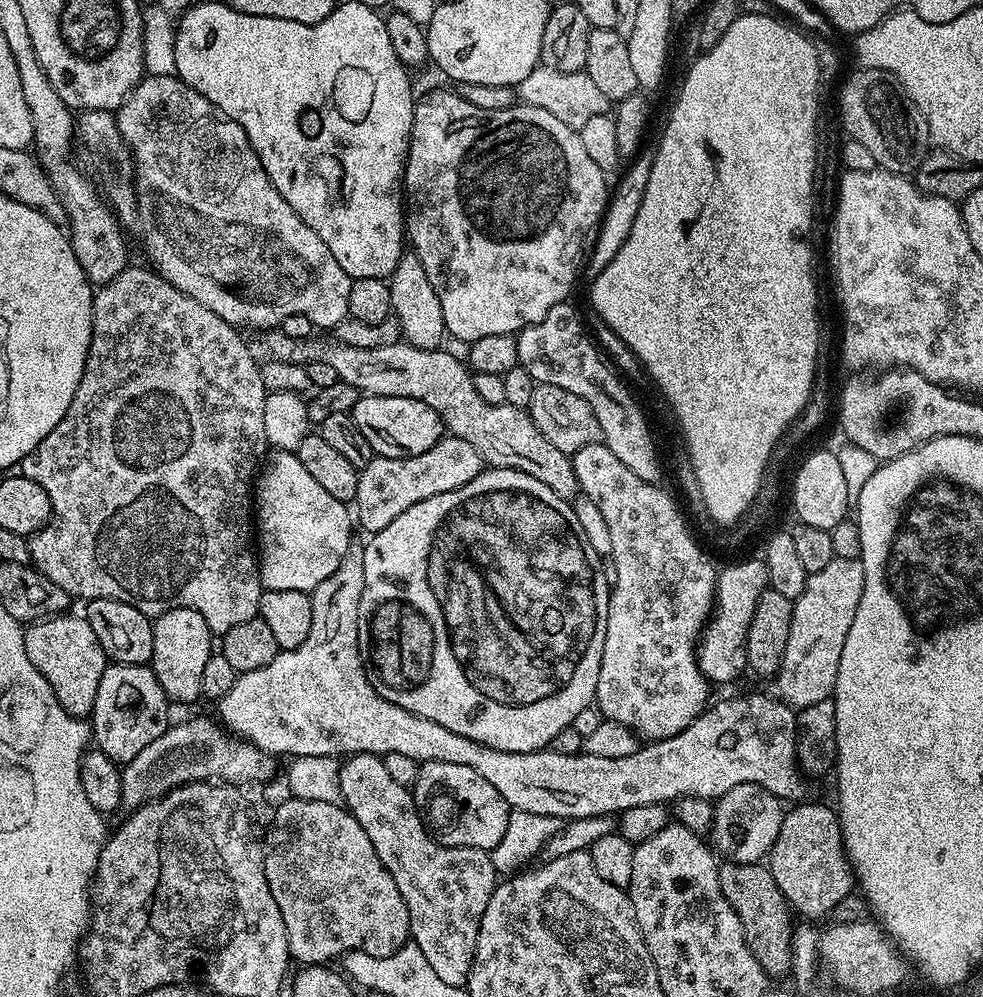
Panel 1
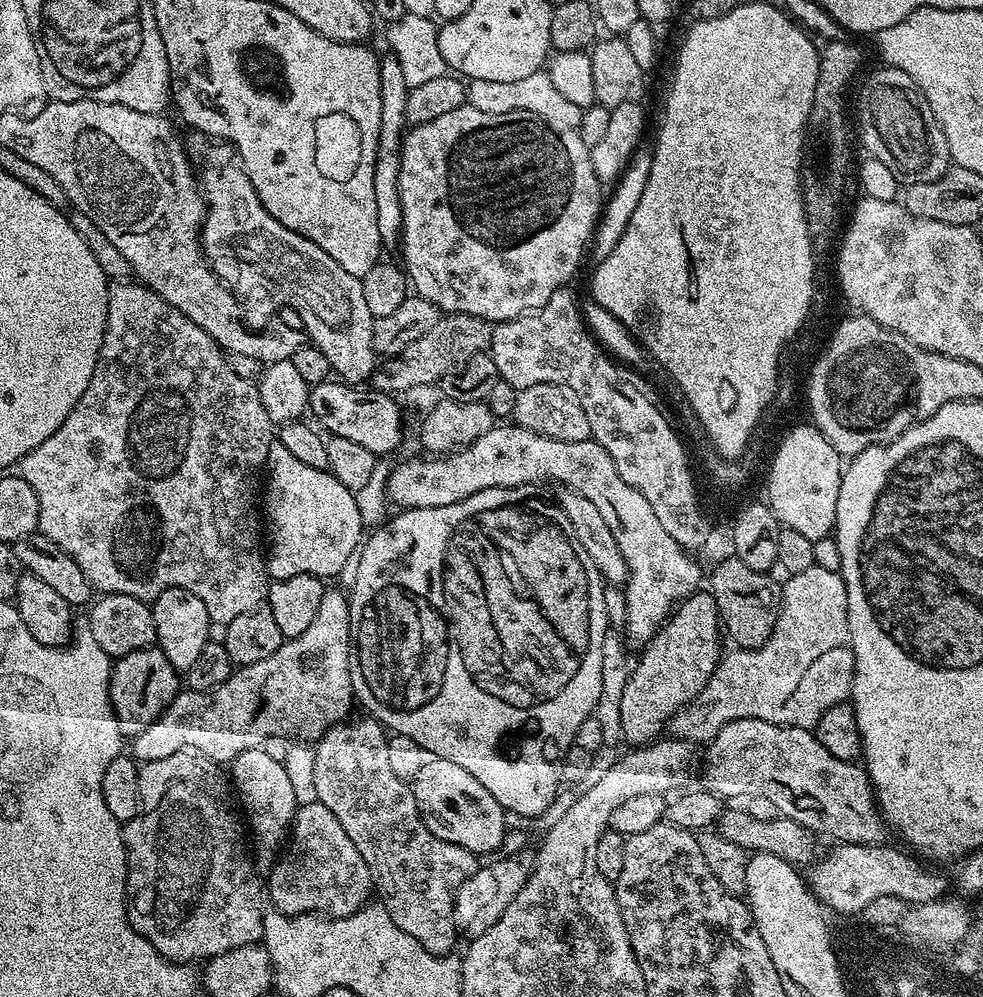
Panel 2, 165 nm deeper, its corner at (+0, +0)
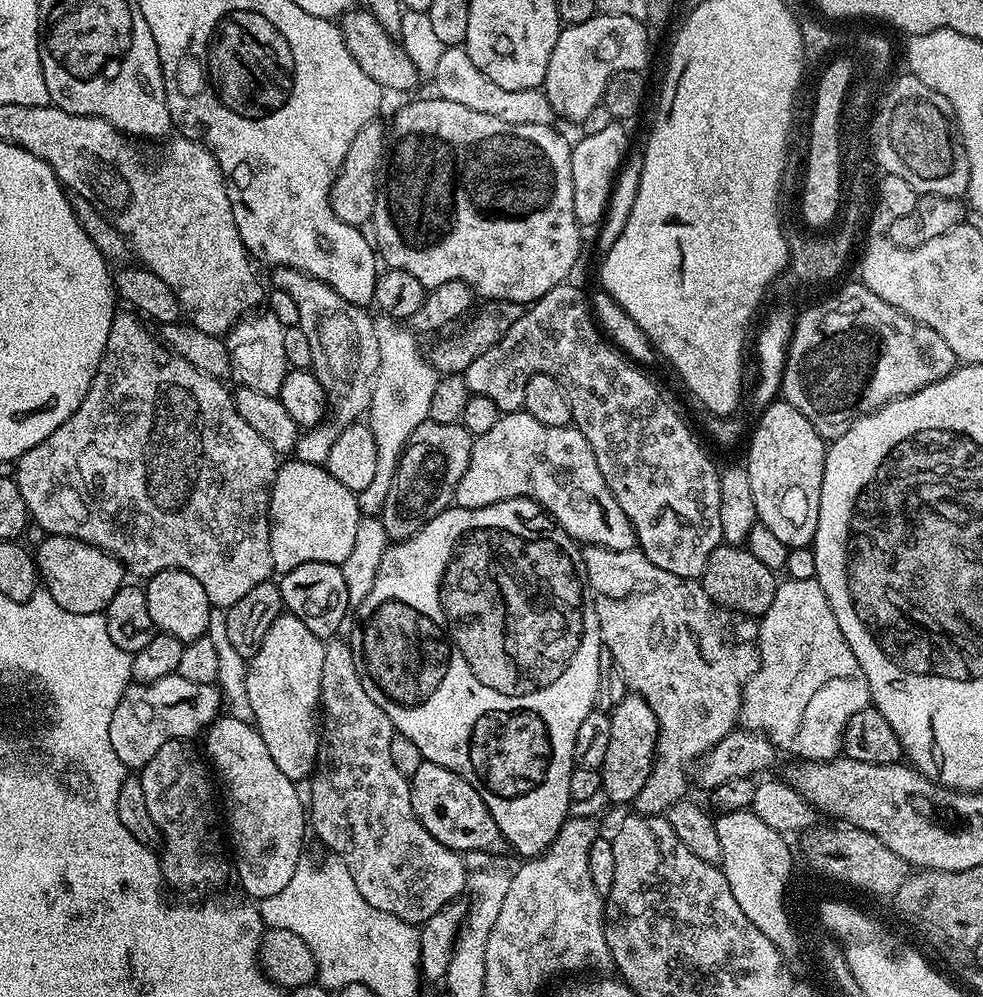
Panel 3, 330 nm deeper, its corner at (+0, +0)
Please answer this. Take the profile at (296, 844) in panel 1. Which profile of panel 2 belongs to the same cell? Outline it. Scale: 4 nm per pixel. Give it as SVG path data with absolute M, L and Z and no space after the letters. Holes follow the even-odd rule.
M317 802L297 807L286 847L267 873L266 896L275 911L287 916L319 914L337 920L369 903L374 896L374 885L366 858L358 854L358 846L342 830L342 822Z

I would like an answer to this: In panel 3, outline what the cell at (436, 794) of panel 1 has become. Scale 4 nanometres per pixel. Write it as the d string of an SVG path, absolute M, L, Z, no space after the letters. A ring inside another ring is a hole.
M425 762L414 770L410 777L412 789L410 790L410 802L414 806L414 814L442 846L453 848L455 852L469 854L468 852L480 852L483 848L492 848L501 843L502 837L490 810L486 810L486 802L458 774L446 770L437 764Z

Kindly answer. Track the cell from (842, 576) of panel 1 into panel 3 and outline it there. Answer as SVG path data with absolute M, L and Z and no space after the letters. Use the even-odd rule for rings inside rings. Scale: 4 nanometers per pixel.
M781 579L776 585L776 597L770 602L770 610L759 617L760 625L760 665L758 670L748 679L744 687L744 697L740 703L739 723L749 732L760 732L768 737L781 753L789 752L800 760L835 760L841 755L844 747L844 731L846 722L858 714L858 710L869 707L870 697L866 674L862 674L862 666L858 666L858 658L854 658L854 650L846 642L842 634L842 626L838 626L838 618L834 618L834 610L830 610L830 602L822 590L822 586L816 580L789 580Z

